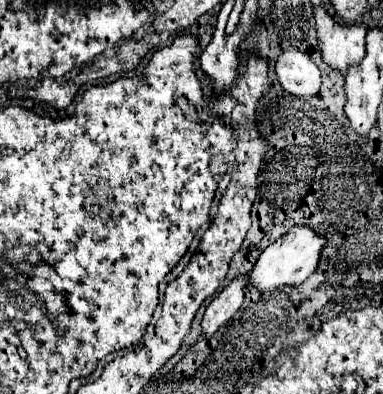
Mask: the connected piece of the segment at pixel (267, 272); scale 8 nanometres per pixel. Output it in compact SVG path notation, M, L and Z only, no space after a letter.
M294 226L288 234L272 242L258 258L254 270L250 272L250 282L258 290L276 290L286 284L302 284L318 266L320 252L324 248L326 240L322 234L318 234L310 226Z

